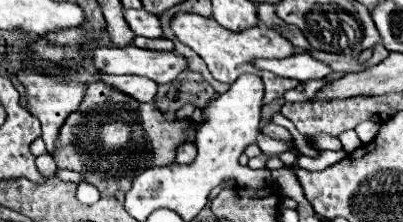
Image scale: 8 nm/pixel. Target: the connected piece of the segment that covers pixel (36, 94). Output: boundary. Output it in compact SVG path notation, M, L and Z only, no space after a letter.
M36 71L18 73L18 79L26 89L26 109L34 117L40 119L40 123L42 123L42 139L46 143L46 151L52 153L54 151L54 137L58 135L58 129L62 127L62 121L68 117L68 113L78 109L82 97L86 93L86 85L82 85L78 81L58 81L58 79L42 77Z

